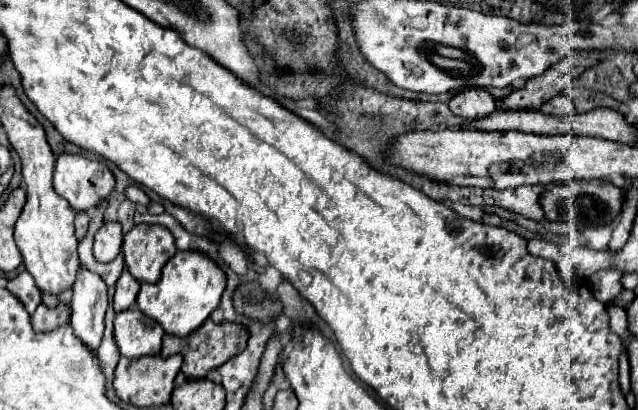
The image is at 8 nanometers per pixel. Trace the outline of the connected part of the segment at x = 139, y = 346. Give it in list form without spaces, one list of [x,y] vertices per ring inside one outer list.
[[[126,309],[114,319],[114,337],[120,353],[128,359],[136,359],[160,353],[164,329],[140,313],[140,309]]]

